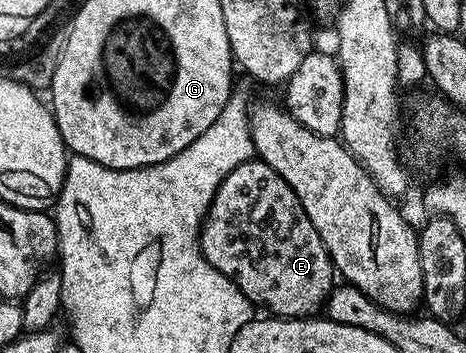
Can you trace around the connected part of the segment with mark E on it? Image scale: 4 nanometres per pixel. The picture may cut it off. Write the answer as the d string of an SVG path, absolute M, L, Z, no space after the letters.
M252 160L242 162L217 188L203 219L203 229L199 231L199 251L256 307L264 306L268 315L276 318L310 318L324 309L327 298L337 282L337 271L327 254L313 220L305 216L301 200L285 184L277 171L264 162Z

